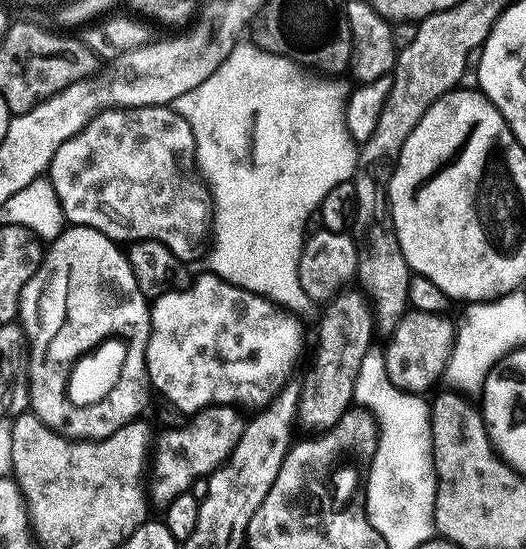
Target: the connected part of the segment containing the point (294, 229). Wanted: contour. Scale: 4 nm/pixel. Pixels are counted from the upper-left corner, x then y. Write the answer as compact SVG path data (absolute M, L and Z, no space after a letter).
M241 41L223 61L223 65L219 65L219 69L215 69L215 73L211 73L211 77L207 77L207 81L203 81L203 85L195 85L195 89L191 89L191 93L183 93L183 97L179 97L171 105L173 110L179 113L179 117L183 117L183 121L187 121L187 125L191 125L195 149L201 147L201 158L195 161L197 171L203 167L229 167L229 159L233 159L233 155L237 155L237 151L273 151L273 183L213 183L212 187L208 188L213 204L211 246L207 251L207 259L209 255L208 270L212 274L218 275L220 279L226 279L231 285L253 291L257 295L264 295L265 298L280 303L286 310L294 313L302 313L301 311L311 307L311 301L305 295L297 272L301 250L307 238L305 230L307 217L320 208L323 197L327 197L327 193L331 193L331 189L335 189L335 185L350 182L359 170L359 147L358 144L353 144L354 136L351 134L347 122L347 110L345 111L345 102L349 99L349 87L341 79L344 78L326 77L324 74L314 73L294 59L263 51L252 42Z

